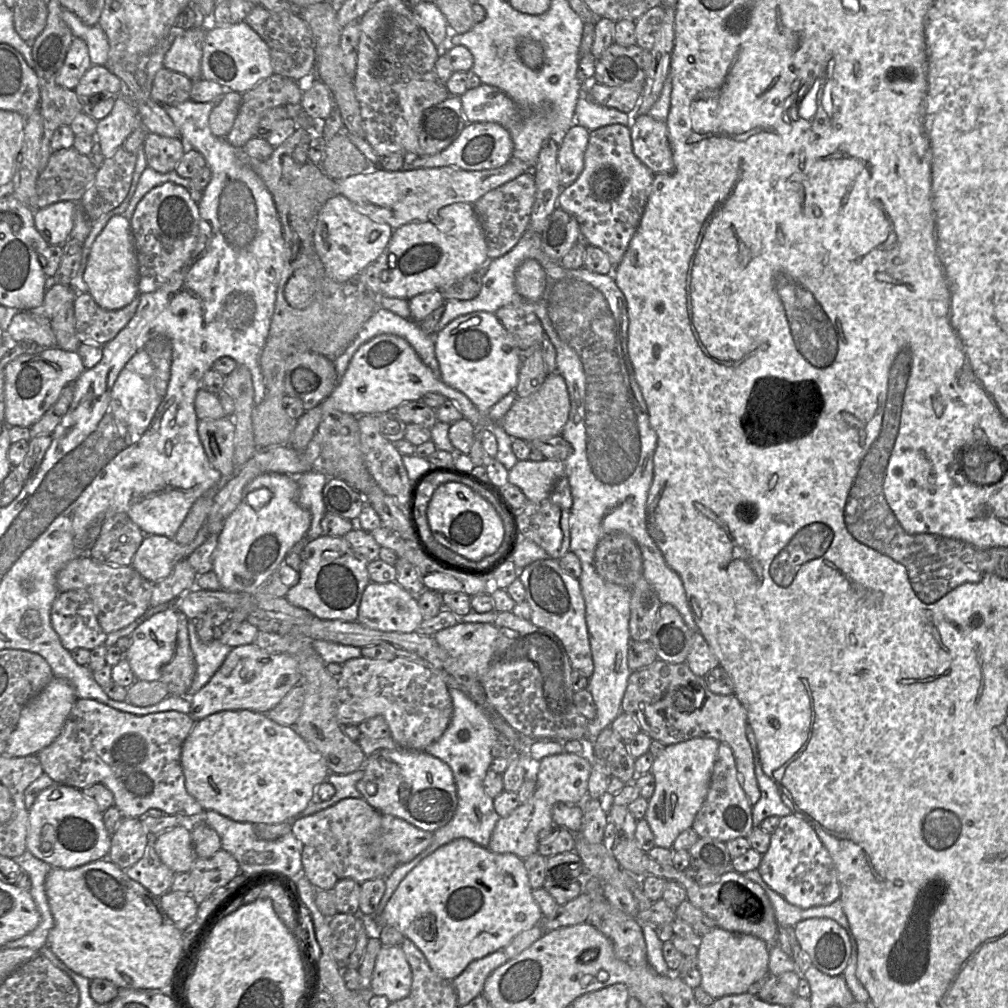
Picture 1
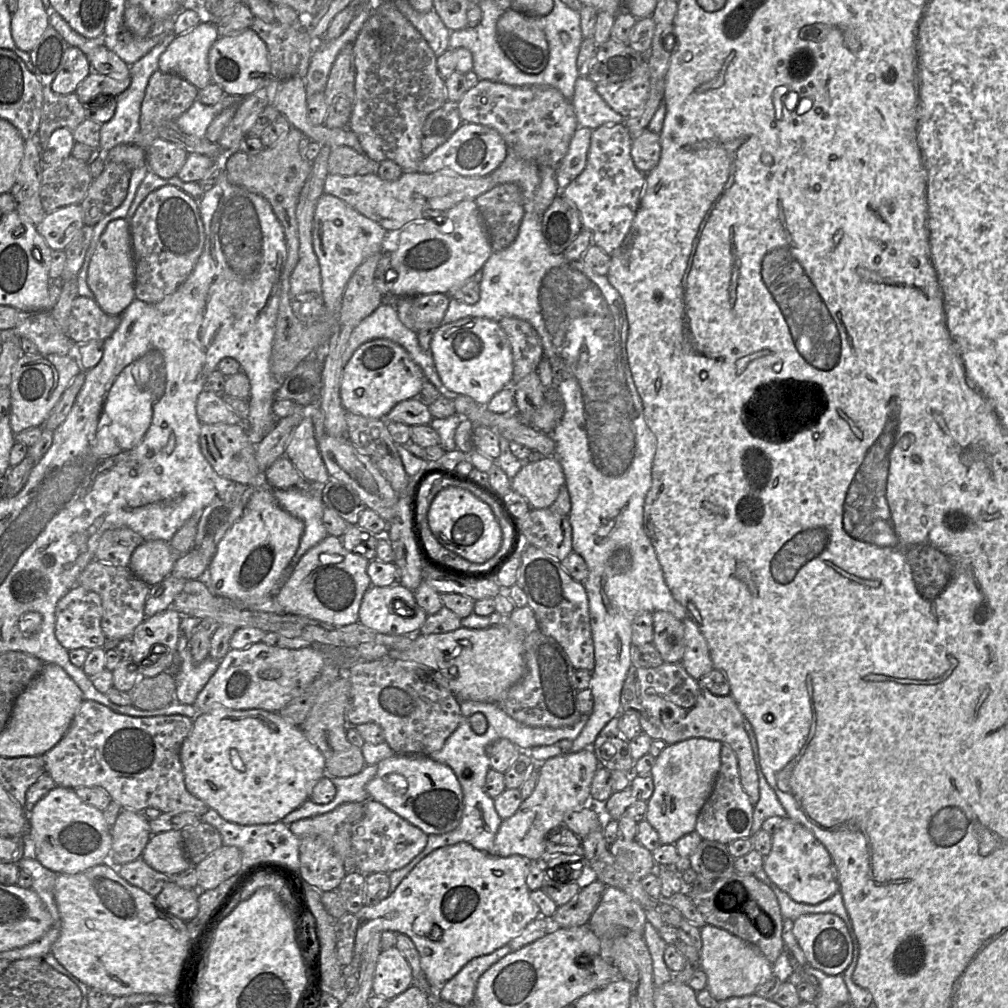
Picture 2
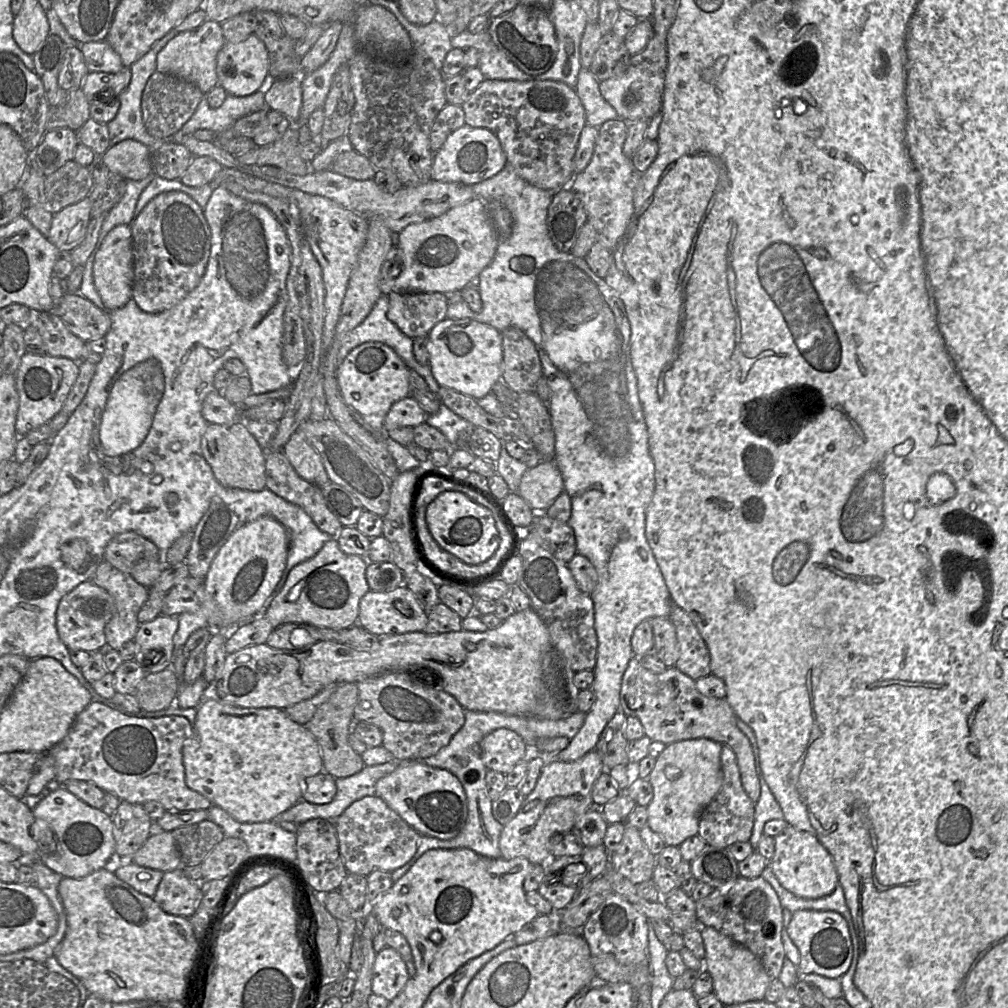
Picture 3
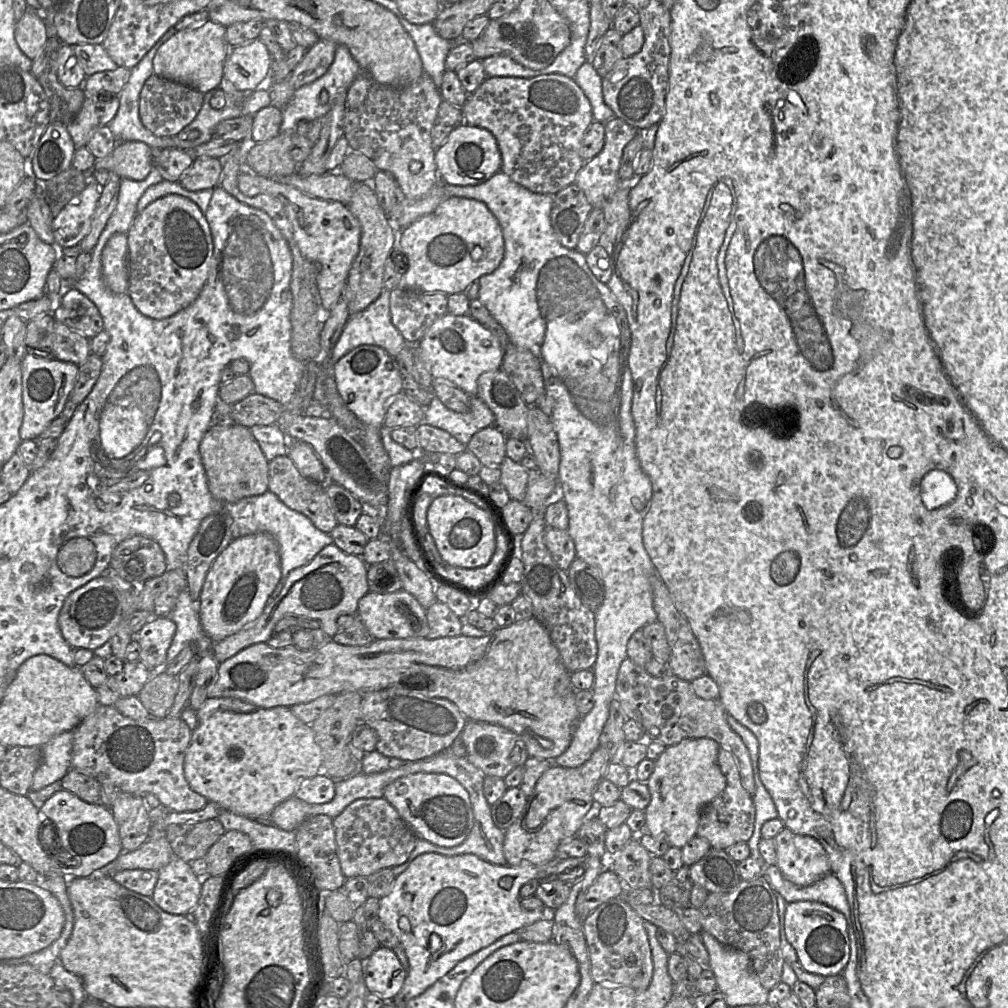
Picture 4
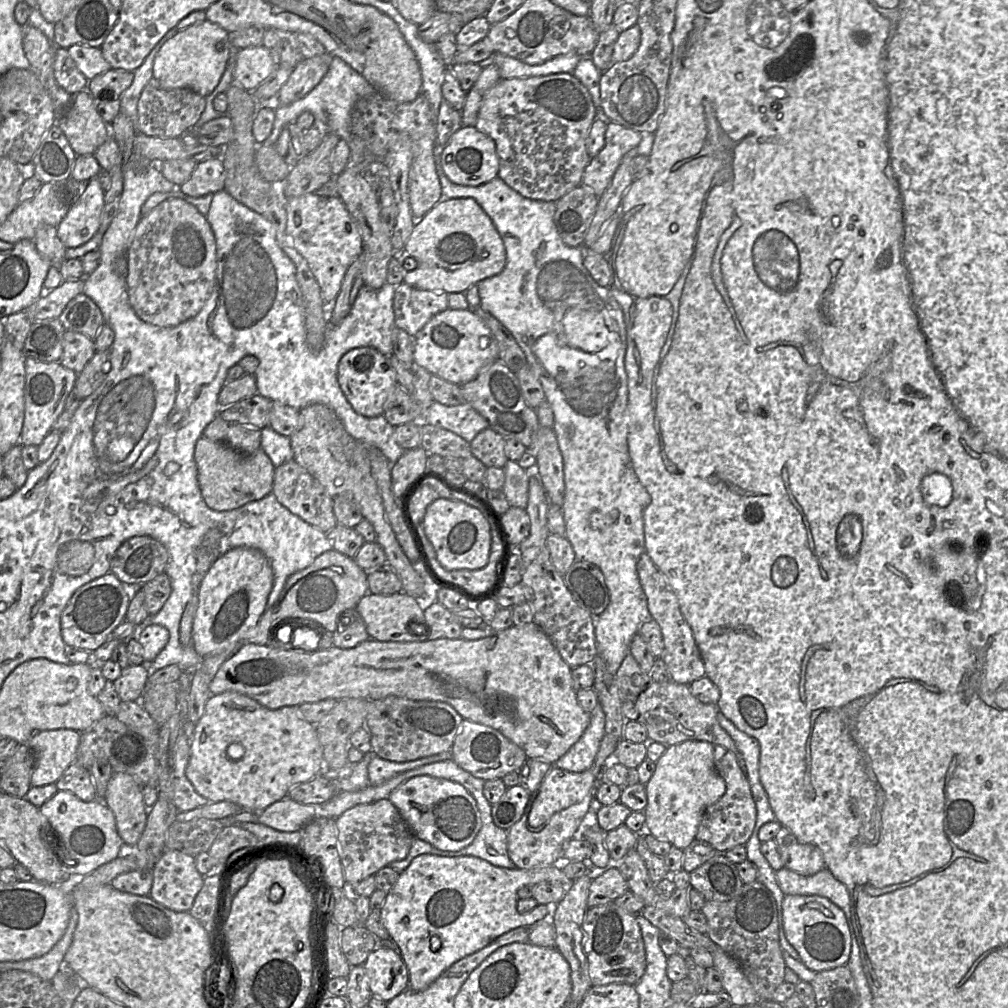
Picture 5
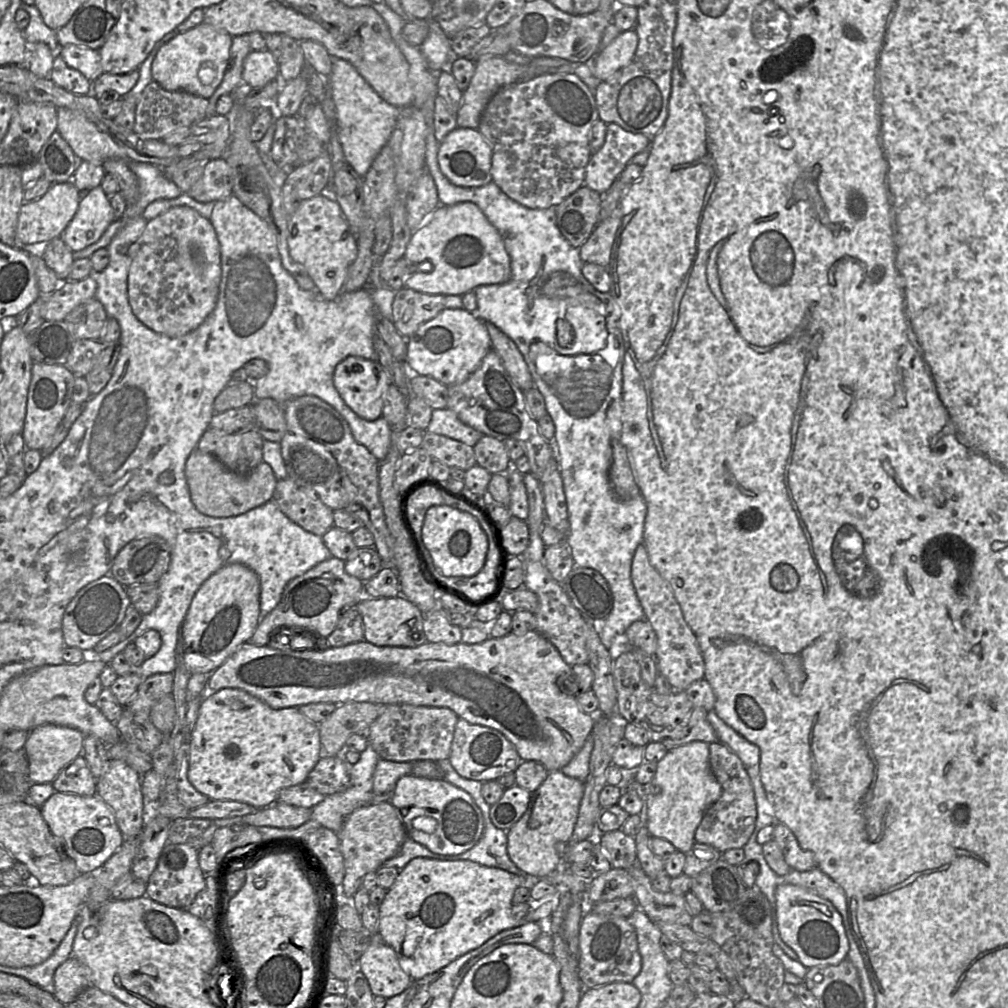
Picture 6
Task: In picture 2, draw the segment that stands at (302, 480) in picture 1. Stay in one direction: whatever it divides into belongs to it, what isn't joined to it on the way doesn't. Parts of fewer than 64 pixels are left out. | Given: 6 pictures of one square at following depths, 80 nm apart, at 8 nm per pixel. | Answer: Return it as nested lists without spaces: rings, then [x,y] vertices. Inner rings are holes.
[[[311,483],[308,490],[272,489],[278,505],[304,523],[297,551],[289,565],[284,569],[284,576],[274,588],[273,593],[270,593],[272,595],[275,595],[277,590],[281,588],[300,558],[328,535],[322,522],[325,505],[322,501],[321,489],[324,485]]]

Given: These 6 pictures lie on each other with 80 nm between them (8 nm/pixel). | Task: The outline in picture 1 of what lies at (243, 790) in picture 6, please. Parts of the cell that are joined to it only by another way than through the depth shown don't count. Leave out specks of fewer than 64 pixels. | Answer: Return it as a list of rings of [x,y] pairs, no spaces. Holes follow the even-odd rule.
[[[225,710],[211,714],[194,724],[182,746],[181,766],[185,776],[187,792],[194,797],[205,811],[213,810],[237,822],[252,824],[278,824],[291,822],[308,804],[315,799],[316,788],[327,780],[329,768],[323,756],[313,749],[293,726],[280,725],[271,720],[267,714],[252,710]]]

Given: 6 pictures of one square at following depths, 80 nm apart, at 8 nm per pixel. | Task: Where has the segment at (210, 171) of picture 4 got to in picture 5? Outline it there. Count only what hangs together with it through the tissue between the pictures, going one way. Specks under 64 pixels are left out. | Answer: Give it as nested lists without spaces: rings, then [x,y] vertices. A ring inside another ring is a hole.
[[[221,157],[197,163],[191,177],[180,186],[180,190],[192,197],[215,194],[224,189],[225,169]]]

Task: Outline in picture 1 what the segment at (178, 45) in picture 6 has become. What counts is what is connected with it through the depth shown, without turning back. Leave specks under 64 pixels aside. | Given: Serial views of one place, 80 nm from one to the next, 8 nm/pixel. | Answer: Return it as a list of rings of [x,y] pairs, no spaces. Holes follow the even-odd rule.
[[[197,27],[178,35],[164,57],[164,68],[184,74],[191,80],[202,78],[202,46],[207,31]]]

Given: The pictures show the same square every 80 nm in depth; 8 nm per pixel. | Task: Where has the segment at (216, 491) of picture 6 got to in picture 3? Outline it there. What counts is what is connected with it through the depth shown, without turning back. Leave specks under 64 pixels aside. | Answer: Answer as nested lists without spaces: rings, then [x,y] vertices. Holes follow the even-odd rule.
[[[208,423],[201,439],[201,451],[215,478],[223,486],[252,491],[266,488],[266,454],[243,423]]]

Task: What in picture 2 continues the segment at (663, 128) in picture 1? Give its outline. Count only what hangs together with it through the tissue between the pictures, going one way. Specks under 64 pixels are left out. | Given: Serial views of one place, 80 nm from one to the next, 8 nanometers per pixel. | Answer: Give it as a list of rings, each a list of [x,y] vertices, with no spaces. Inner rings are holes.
[[[644,129],[632,140],[631,156],[637,169],[648,174],[658,164],[661,157],[661,139],[658,133]]]

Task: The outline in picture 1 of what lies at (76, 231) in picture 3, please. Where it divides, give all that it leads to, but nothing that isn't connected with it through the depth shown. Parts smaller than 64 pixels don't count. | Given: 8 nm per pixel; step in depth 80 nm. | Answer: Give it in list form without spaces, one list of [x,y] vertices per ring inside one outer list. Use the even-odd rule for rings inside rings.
[[[60,201],[34,211],[35,226],[50,246],[64,245],[70,239],[76,205],[74,201]]]

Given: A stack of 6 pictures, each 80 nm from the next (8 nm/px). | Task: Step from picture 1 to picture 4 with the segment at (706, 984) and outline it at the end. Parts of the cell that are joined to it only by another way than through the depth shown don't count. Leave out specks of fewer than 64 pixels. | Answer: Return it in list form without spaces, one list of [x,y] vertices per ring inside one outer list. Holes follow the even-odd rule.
[[[706,931],[700,933],[702,942],[709,954],[709,967],[713,971],[717,991],[725,996],[727,1006],[763,1005],[768,1003],[768,990],[766,990],[754,972],[749,956],[738,949],[720,943],[714,936]]]

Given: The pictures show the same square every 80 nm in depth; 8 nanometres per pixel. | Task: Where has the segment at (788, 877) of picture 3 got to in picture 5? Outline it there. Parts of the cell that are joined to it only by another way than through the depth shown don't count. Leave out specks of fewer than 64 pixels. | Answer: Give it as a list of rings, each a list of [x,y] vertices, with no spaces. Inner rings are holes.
[[[785,826],[778,831],[775,840],[784,868],[803,876],[810,876],[825,868],[821,850],[812,844],[800,843]]]

